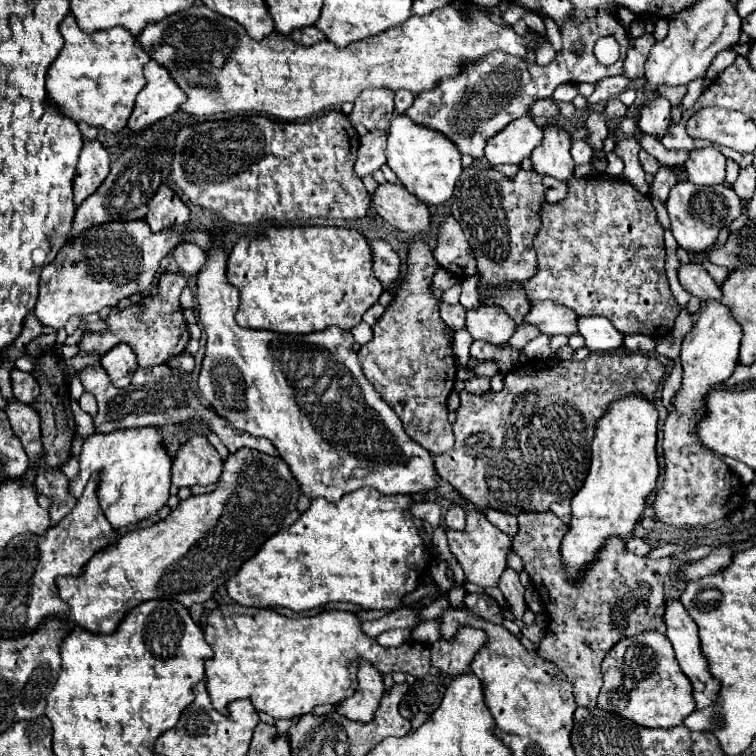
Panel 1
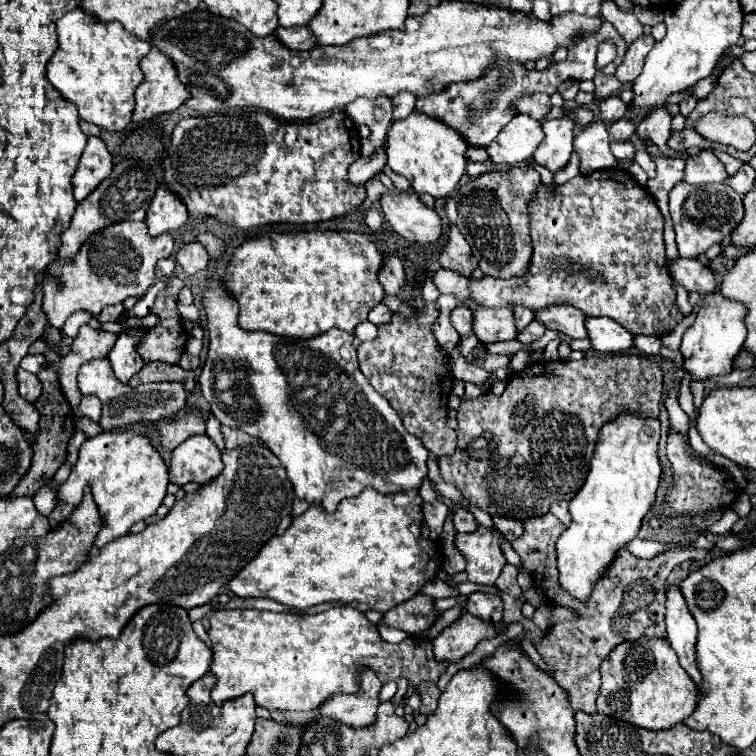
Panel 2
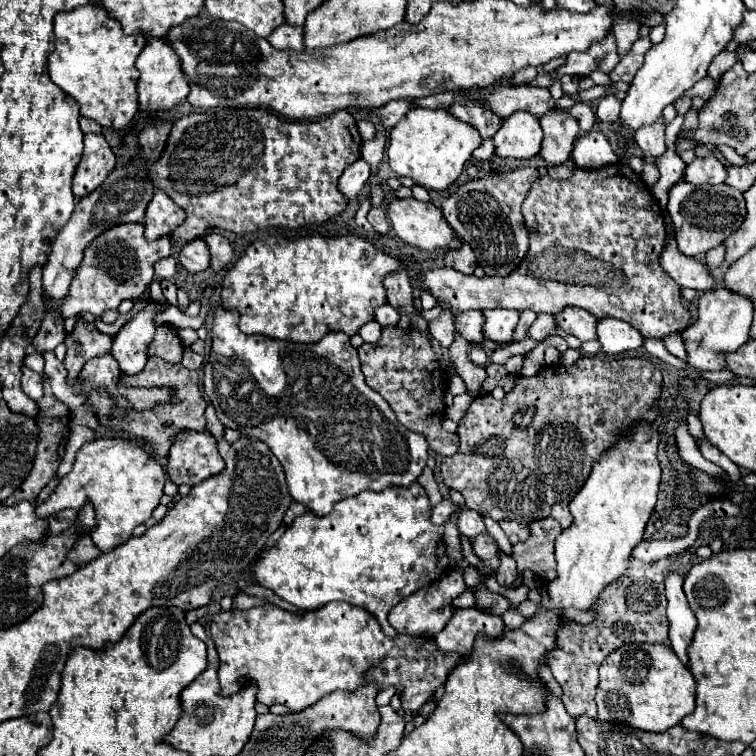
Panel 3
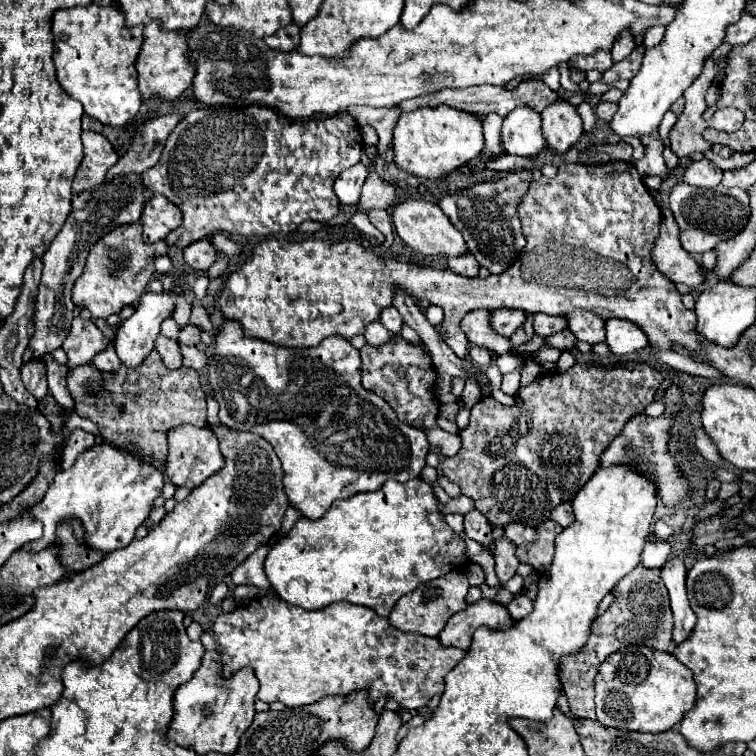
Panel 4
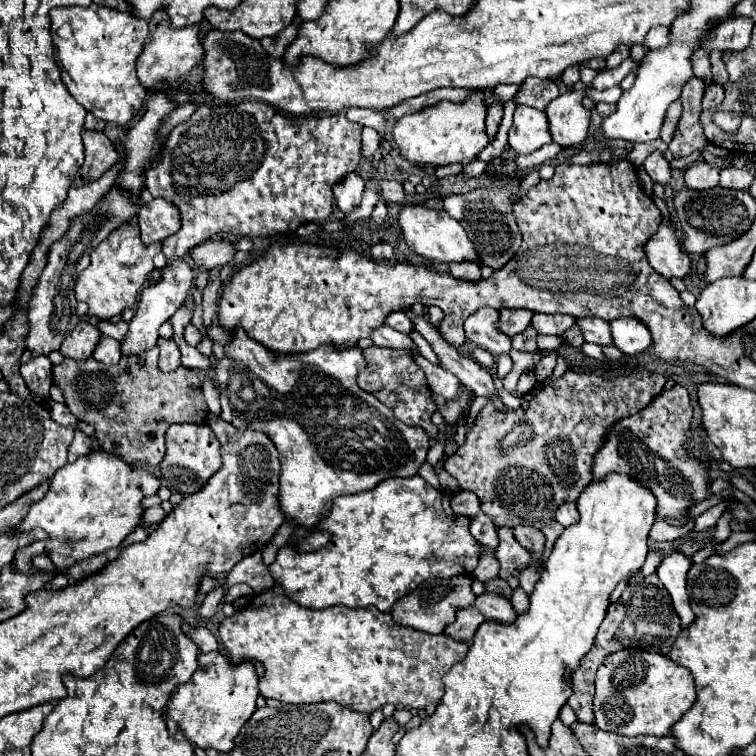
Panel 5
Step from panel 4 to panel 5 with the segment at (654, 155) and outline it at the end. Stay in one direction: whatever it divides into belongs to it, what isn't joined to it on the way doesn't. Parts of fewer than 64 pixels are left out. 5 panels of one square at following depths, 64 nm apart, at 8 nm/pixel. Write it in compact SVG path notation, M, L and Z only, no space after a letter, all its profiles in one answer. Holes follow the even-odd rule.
M652 152L646 160L644 160L644 168L648 172L648 176L652 178L652 182L660 184L660 186L668 186L672 170L668 166L668 162L664 160L662 152Z

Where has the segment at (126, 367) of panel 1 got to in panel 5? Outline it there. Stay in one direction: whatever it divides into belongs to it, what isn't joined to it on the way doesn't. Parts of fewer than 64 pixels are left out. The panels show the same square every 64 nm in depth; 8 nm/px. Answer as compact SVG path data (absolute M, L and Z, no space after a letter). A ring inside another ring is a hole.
M250 100L240 104L202 104L186 122L168 134L164 158L146 174L148 192L154 198L172 200L182 214L182 228L162 242L162 252L168 266L160 270L160 280L142 290L138 310L130 320L130 330L122 342L122 354L140 354L152 348L158 340L158 328L164 324L186 300L194 284L194 272L184 258L198 244L208 242L212 236L224 232L234 236L276 236L294 232L304 222L324 220L334 206L332 188L346 174L354 172L361 160L362 126L346 120L346 116L302 118L286 116L270 104Z

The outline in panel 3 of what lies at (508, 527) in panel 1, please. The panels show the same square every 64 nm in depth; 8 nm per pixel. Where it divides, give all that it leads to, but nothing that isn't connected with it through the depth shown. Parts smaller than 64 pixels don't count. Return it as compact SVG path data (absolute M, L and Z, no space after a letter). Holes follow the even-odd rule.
M500 522L500 526L502 526L502 530L506 532L506 536L508 536L508 540L512 542L512 544L516 544L518 540L522 542L522 540L526 540L528 536L530 536L530 528L528 526L524 526L524 524L516 524L516 522Z

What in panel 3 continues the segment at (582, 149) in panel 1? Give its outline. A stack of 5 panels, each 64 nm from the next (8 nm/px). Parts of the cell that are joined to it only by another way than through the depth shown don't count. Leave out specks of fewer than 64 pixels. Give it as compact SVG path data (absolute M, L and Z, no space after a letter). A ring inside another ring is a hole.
M572 158L558 166L548 166L548 175L557 180L564 180L572 176L576 164Z

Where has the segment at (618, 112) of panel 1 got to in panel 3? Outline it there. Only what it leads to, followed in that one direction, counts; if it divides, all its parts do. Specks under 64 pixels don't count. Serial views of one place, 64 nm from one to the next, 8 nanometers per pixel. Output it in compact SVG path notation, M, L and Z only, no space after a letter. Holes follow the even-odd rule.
M608 94L600 100L598 108L596 108L596 116L602 122L616 122L618 120L618 112L620 112L620 100L616 100L614 94Z

